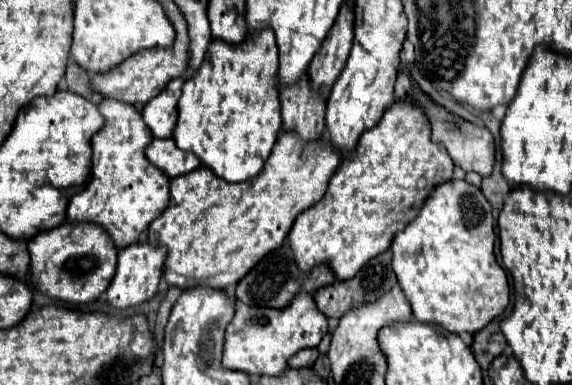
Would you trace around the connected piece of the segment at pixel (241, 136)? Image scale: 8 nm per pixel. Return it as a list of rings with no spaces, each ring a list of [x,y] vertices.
[[[270,29],[262,31],[262,35],[246,37],[242,47],[226,47],[216,39],[210,43],[210,51],[198,75],[188,79],[182,87],[182,97],[178,101],[178,121],[172,133],[172,139],[182,151],[192,151],[202,165],[206,165],[216,177],[230,183],[244,183],[256,177],[282,129],[282,119],[278,111],[278,89],[274,87],[274,75],[278,73],[278,47],[274,43],[274,33]]]

